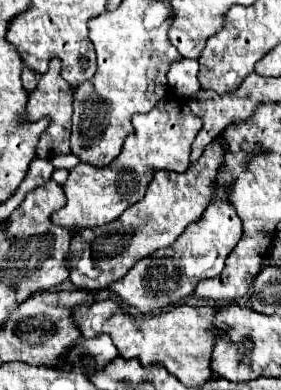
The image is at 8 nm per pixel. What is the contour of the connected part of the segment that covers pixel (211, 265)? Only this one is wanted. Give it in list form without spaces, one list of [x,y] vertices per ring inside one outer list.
[[[229,186],[225,188],[225,194],[221,198],[213,200],[207,206],[203,218],[197,224],[189,224],[189,228],[185,228],[185,232],[172,245],[172,256],[153,254],[145,260],[139,260],[123,280],[111,284],[111,290],[121,296],[127,306],[133,306],[141,312],[149,312],[159,310],[167,304],[175,304],[179,298],[193,294],[201,280],[219,276],[225,266],[225,258],[243,234],[241,220],[235,208],[231,206],[227,194]]]

